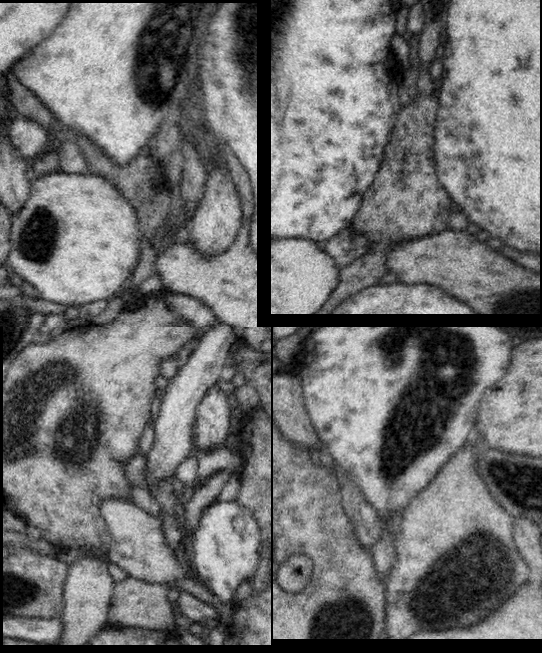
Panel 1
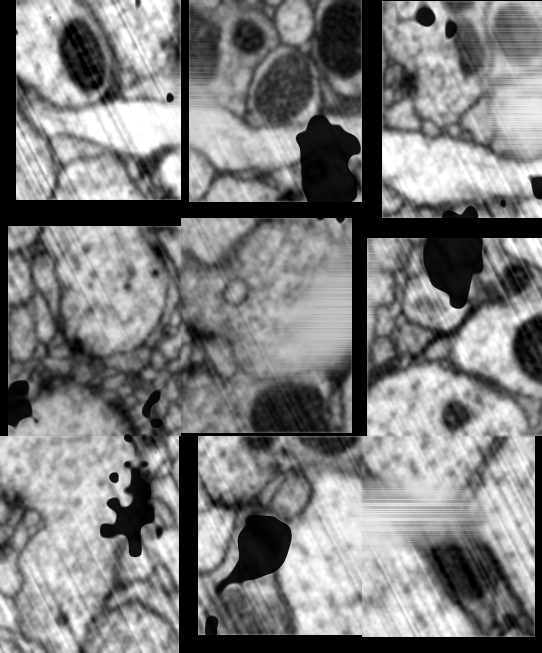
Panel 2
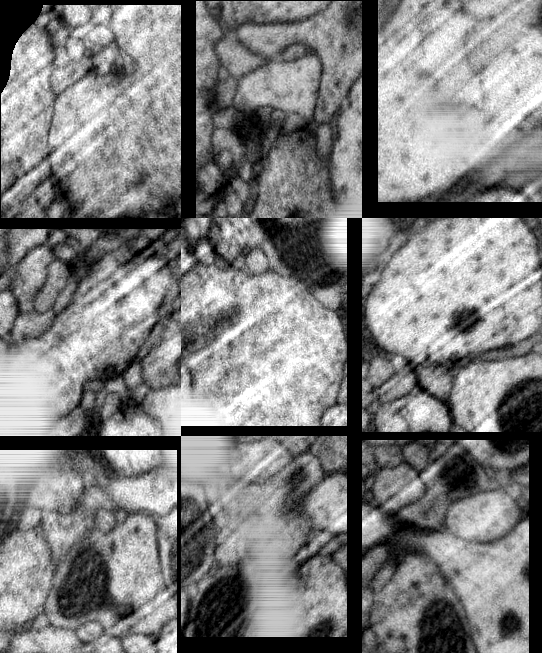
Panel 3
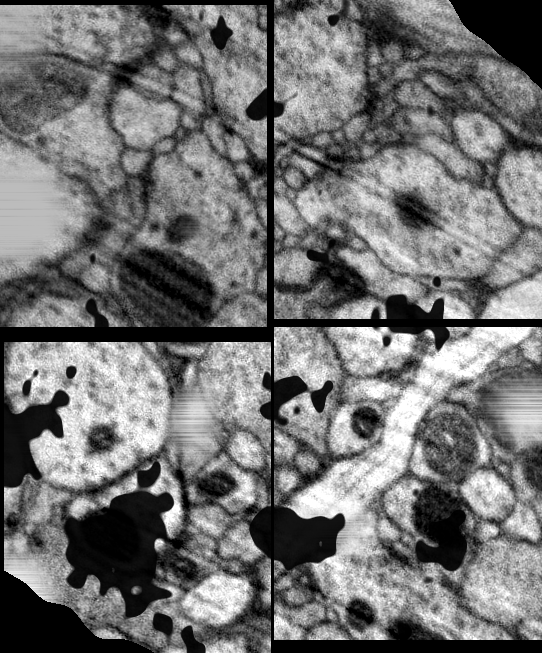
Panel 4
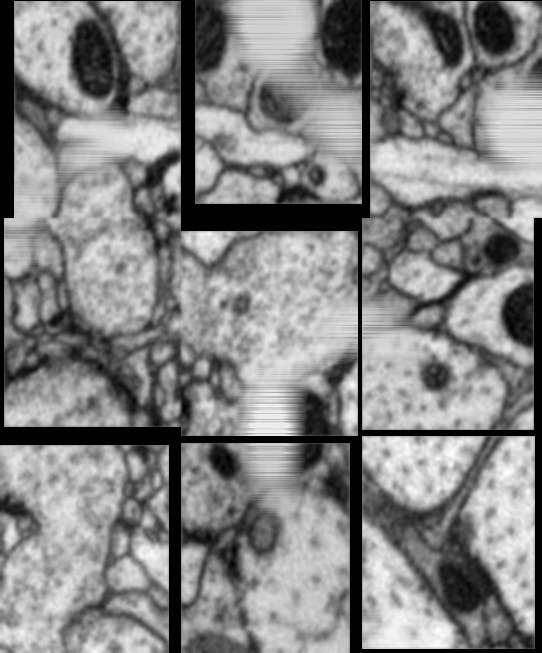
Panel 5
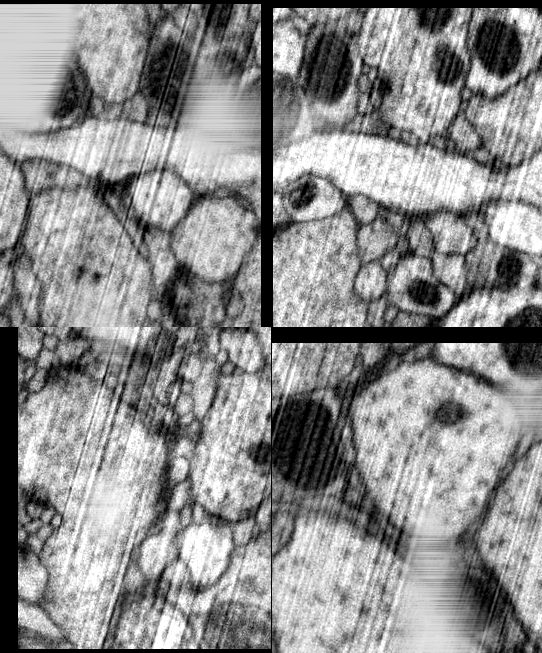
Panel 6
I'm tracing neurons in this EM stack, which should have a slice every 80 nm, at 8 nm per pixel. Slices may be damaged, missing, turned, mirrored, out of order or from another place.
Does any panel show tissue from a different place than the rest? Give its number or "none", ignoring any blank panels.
1

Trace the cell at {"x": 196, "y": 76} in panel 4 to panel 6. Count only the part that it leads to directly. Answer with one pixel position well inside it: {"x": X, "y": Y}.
{"x": 158, "y": 552}

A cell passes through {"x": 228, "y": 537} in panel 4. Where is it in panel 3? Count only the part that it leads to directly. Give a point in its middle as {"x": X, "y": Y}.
{"x": 393, "y": 488}

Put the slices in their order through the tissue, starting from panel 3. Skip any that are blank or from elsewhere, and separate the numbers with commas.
3, 5, 2, 6, 4

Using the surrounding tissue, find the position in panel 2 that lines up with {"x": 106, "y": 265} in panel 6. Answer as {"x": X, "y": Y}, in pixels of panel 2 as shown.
{"x": 124, "y": 269}

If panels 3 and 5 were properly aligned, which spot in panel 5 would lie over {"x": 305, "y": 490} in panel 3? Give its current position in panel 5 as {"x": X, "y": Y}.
{"x": 387, "y": 179}

